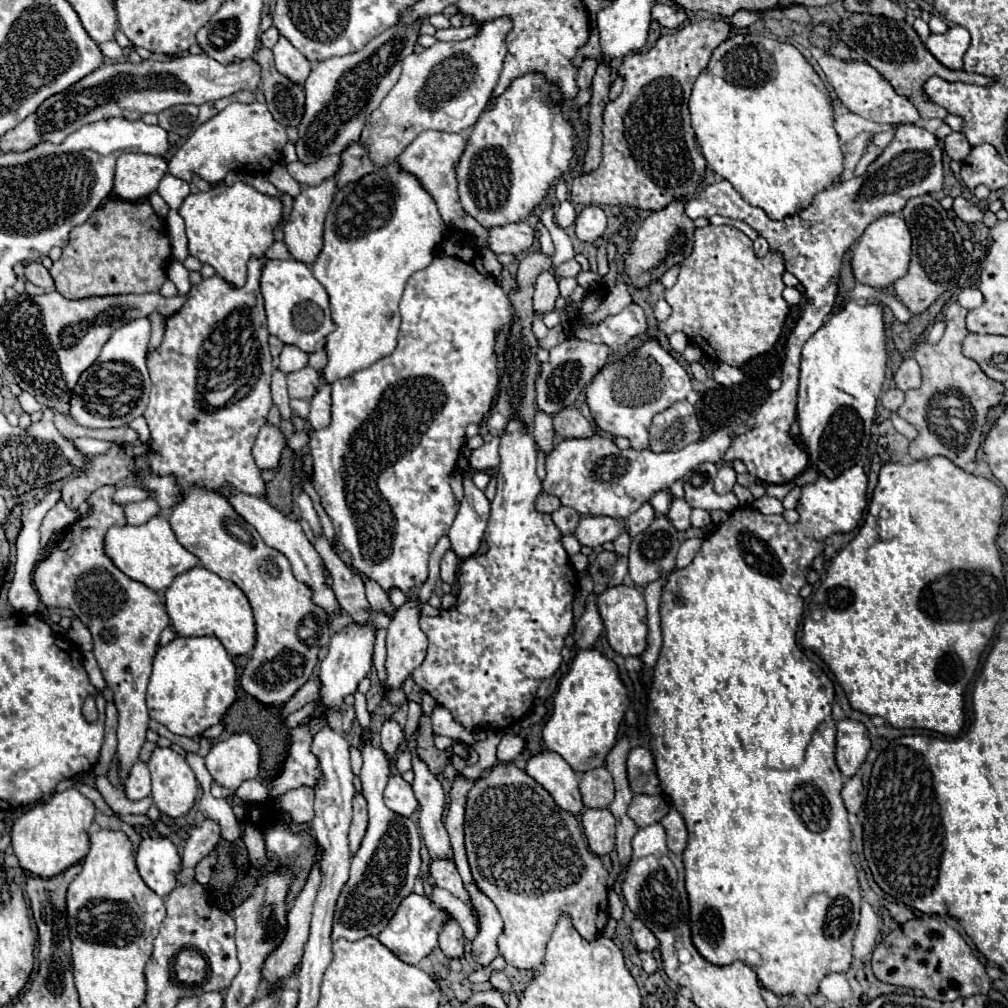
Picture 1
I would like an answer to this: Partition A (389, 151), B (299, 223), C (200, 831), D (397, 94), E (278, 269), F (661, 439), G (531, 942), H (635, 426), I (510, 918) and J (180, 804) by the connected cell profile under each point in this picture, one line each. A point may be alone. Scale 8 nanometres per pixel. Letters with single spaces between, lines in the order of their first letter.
A D
B
C
E
F
G I
H
J

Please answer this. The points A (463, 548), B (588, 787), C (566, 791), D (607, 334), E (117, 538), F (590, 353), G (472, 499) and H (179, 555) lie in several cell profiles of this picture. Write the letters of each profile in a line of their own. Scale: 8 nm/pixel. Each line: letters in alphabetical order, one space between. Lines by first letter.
A G
B
C
D
E H
F

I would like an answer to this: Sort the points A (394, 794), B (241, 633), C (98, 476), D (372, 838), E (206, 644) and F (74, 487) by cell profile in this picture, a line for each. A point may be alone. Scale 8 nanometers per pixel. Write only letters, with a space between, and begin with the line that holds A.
A
B
C F
D
E

